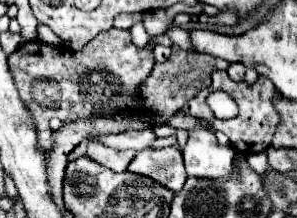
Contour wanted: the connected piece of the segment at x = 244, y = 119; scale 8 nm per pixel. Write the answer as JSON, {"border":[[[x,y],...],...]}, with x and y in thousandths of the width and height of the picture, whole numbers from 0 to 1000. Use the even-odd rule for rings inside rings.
{"border":[[[731,326],[731,335],[717,335],[717,381],[710,381],[697,408],[684,408],[677,427],[663,427],[663,445],[636,454],[636,463],[623,472],[623,491],[616,491],[616,509],[623,509],[630,528],[670,537],[670,546],[697,546],[697,555],[724,583],[724,601],[744,601],[744,610],[758,610],[758,619],[778,638],[778,665],[785,665],[785,683],[791,683],[798,702],[818,702],[818,711],[832,720],[832,711],[852,711],[852,702],[879,702],[879,693],[892,693],[892,683],[912,665],[919,610],[926,610],[926,592],[933,592],[933,555],[939,555],[933,509],[926,509],[926,491],[919,491],[919,436],[926,436],[926,427],[933,427],[933,408],[919,408],[919,381],[912,381],[906,362],[872,353],[852,399],[832,399],[818,372],[811,372],[811,381],[778,372],[758,326]],[[710,417],[758,417],[758,427],[771,427],[771,436],[798,463],[798,482],[805,482],[805,528],[798,528],[791,546],[771,546],[771,555],[724,546],[717,509],[710,509],[704,482],[690,472],[697,436],[704,436]]]}

